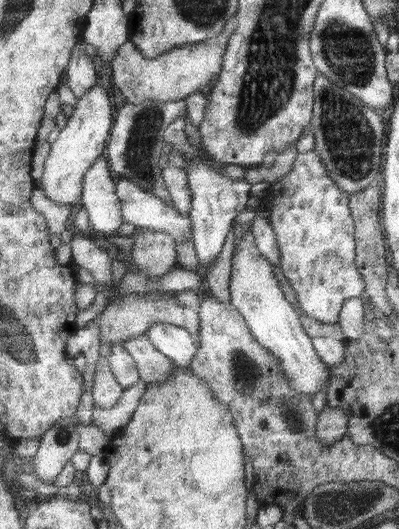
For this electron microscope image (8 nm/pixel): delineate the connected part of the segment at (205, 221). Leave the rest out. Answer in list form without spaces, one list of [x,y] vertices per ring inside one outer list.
[[[191,163],[187,165],[186,170],[189,175],[189,187],[193,193],[192,207],[188,216],[192,220],[194,246],[202,262],[202,272],[206,272],[217,258],[221,258],[221,252],[225,250],[227,242],[226,236],[234,230],[236,218],[248,208],[248,200],[251,197],[249,192],[253,186],[244,181],[235,182],[209,164]]]

